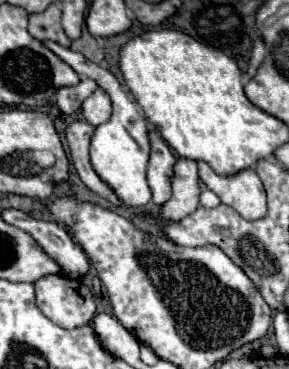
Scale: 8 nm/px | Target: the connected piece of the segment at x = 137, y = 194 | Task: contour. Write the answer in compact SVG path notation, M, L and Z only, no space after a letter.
M44 42L58 58L62 58L68 66L72 66L80 76L88 76L96 80L96 84L108 92L112 100L112 116L108 122L96 126L90 142L90 160L96 170L96 174L118 194L118 198L130 206L130 208L142 208L150 202L152 192L146 180L146 168L148 168L148 156L150 156L150 140L148 140L148 124L146 118L138 112L136 104L128 98L126 90L120 86L120 82L114 78L110 70L104 70L102 66L90 62L80 52L74 52L70 48L64 48L56 42Z

